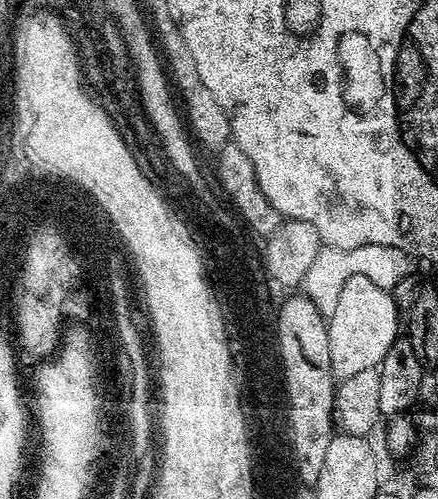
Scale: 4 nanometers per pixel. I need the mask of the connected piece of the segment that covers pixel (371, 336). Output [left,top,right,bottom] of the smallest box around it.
[325,277,399,382]

